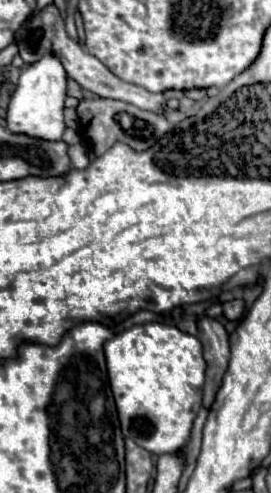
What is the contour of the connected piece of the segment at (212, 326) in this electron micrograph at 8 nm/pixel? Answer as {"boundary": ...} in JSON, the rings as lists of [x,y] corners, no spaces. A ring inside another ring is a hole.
{"boundary":[[[210,317],[198,319],[198,339],[204,347],[204,359],[208,363],[206,371],[206,385],[204,385],[204,399],[202,405],[210,409],[210,405],[216,399],[216,393],[222,385],[222,377],[228,369],[230,359],[230,345],[228,345],[228,333],[226,329]]]}

